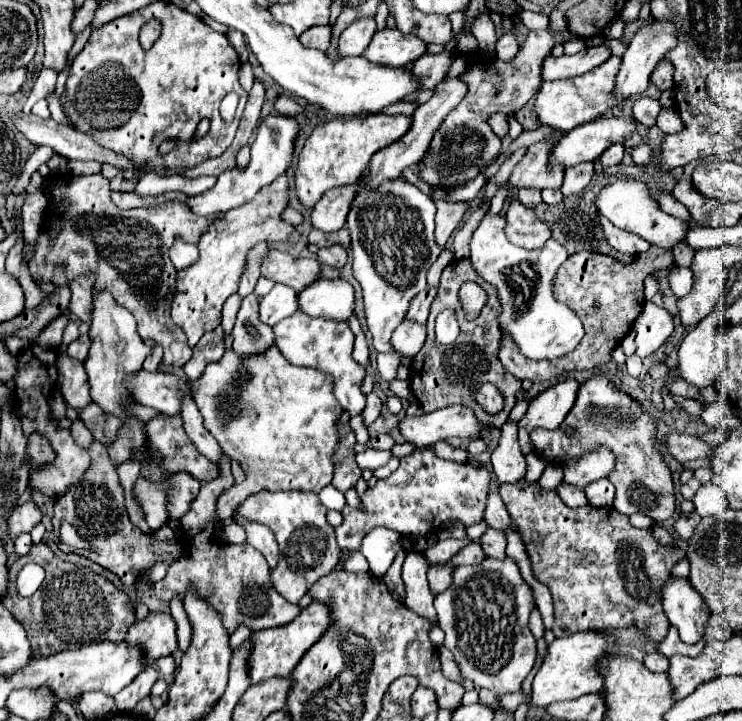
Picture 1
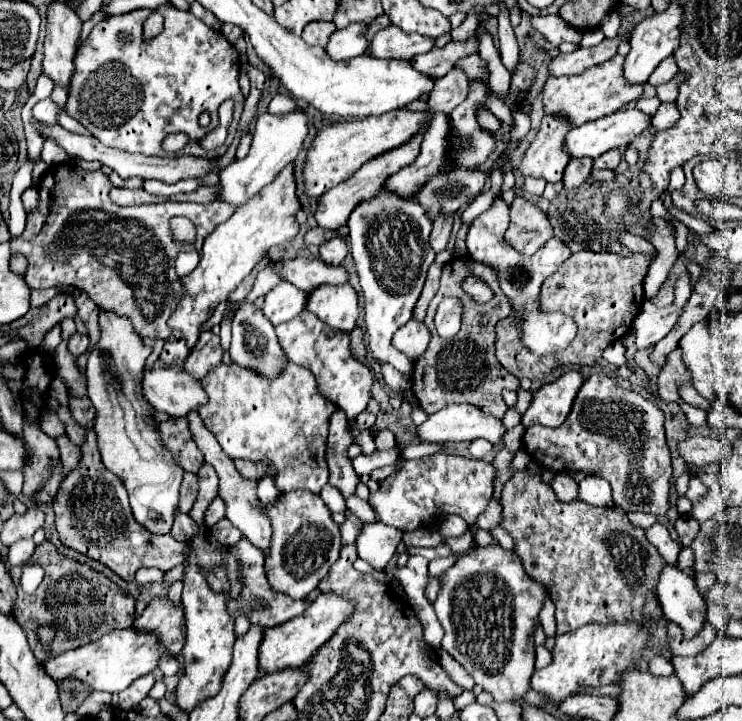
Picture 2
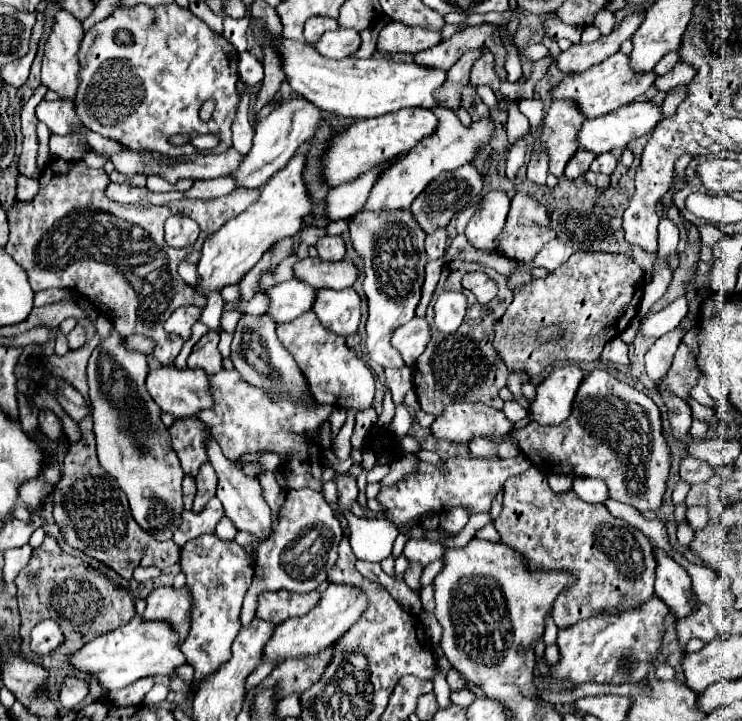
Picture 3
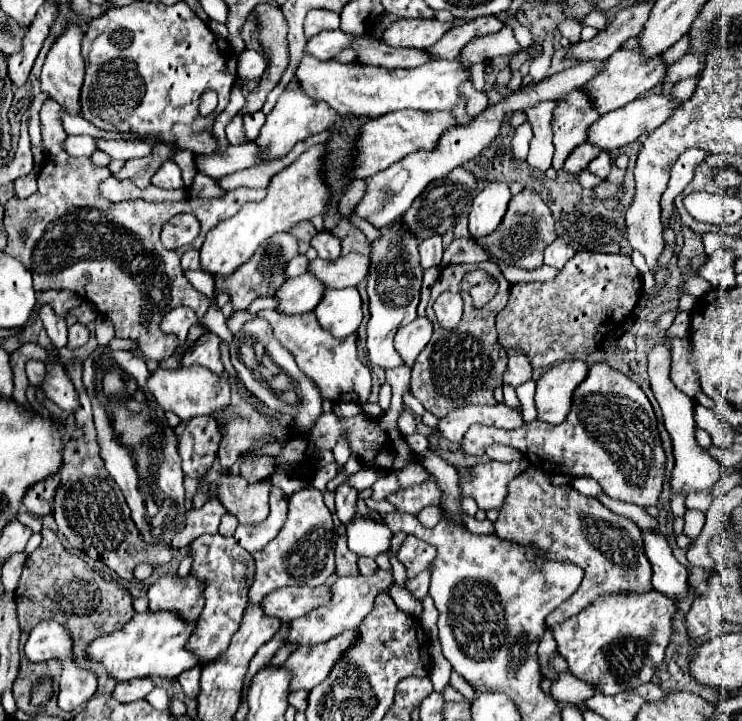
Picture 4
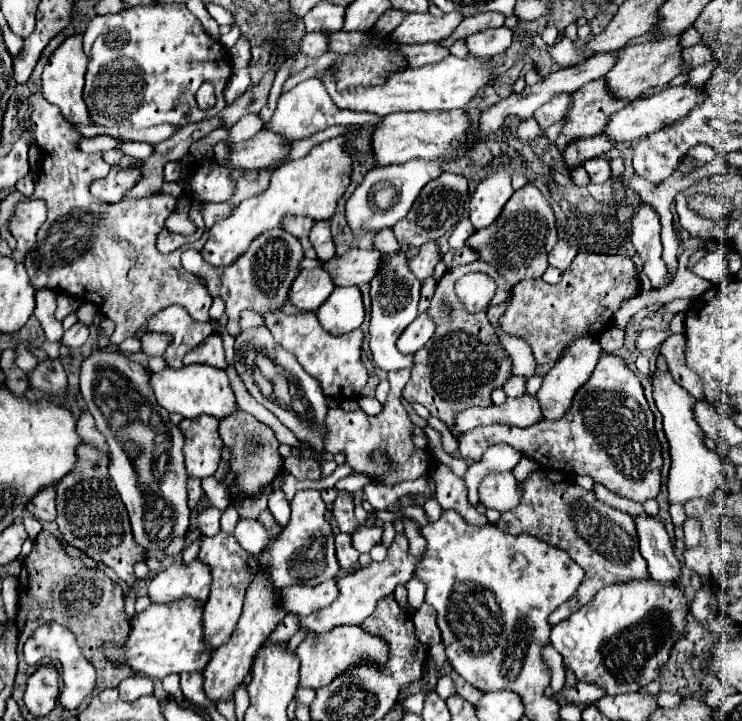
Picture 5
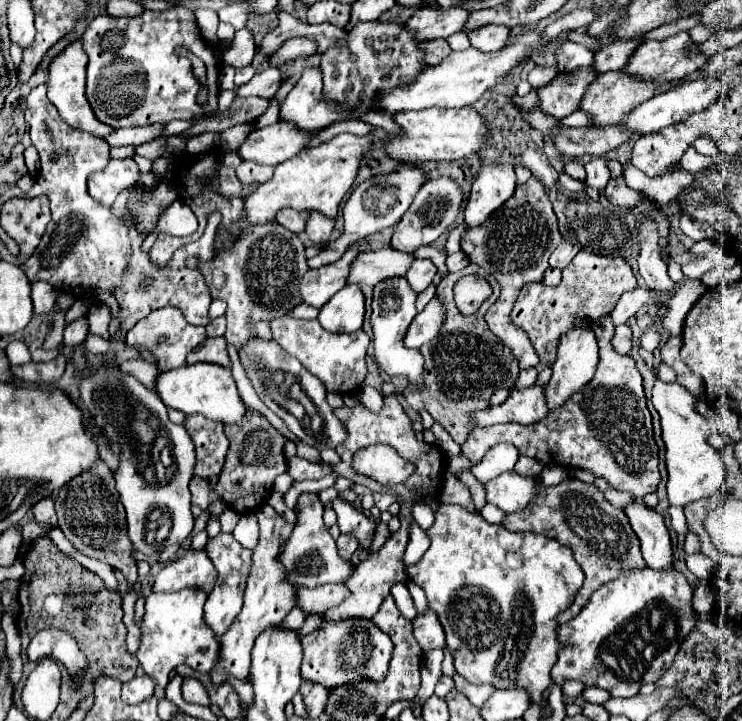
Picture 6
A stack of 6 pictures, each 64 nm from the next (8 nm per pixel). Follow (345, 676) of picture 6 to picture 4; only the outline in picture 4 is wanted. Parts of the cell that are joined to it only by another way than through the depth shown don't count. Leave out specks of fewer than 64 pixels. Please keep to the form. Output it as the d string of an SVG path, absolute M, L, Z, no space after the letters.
M358 630L342 632L340 636L330 638L324 644L316 646L300 646L292 652L286 660L286 666L292 670L292 684L290 690L312 690L314 686L322 684L336 662L360 640Z

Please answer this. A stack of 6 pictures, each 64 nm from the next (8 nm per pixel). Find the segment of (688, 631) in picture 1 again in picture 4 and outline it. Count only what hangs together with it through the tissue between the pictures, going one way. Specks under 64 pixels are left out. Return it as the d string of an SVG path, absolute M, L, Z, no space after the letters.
M642 530L644 538L644 550L652 564L652 586L660 592L672 594L676 600L680 600L688 590L688 572L686 568L674 558L672 548L666 540L666 536L658 530Z

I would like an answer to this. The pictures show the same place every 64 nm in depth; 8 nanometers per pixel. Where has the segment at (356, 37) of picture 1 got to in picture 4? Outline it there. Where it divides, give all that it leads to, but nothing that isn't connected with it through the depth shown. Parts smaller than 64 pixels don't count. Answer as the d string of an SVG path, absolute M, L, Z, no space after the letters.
M332 30L332 32L320 32L306 42L306 52L318 60L328 60L334 58L340 50L344 50L350 44L350 34L342 30Z

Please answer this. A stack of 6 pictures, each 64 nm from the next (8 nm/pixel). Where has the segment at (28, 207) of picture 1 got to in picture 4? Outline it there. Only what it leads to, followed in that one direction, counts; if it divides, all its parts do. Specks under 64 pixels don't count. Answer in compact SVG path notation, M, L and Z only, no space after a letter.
M36 172L18 178L18 180L14 182L14 186L16 186L16 196L18 196L18 198L28 198L28 196L32 196L32 194L36 192Z

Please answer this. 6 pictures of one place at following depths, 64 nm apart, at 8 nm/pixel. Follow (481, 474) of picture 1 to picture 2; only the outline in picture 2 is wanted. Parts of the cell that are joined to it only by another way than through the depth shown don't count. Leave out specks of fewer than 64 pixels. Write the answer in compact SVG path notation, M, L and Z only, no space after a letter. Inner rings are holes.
M434 454L418 460L408 460L400 472L380 482L380 490L370 496L370 506L388 526L398 530L414 530L430 526L438 514L460 514L468 524L474 524L478 514L488 508L498 470L492 462L464 458L454 454ZM346 512L346 522L340 526L342 544L354 544L356 536L358 536L358 532L360 532L360 526L362 526L362 522L360 522L354 514Z

